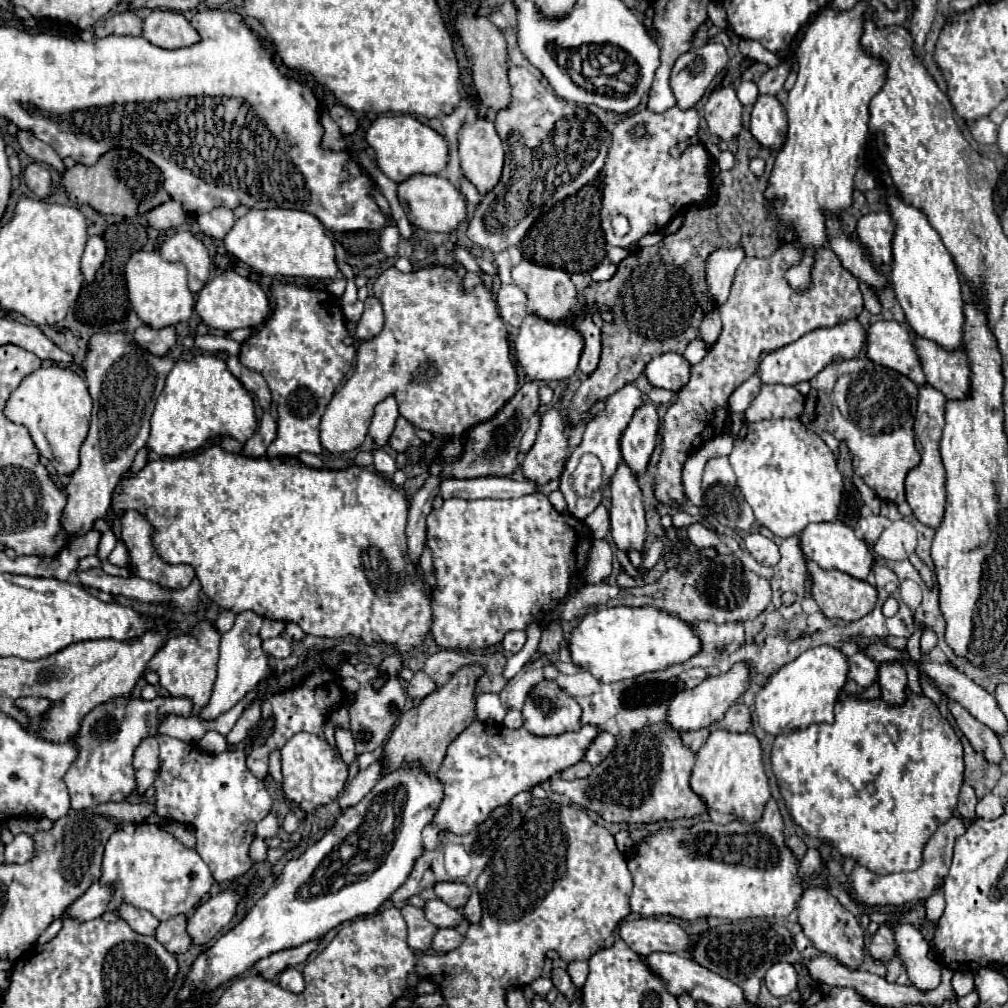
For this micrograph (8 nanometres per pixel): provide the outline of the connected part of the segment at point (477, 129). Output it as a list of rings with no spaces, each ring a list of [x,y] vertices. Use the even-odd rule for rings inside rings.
[[[491,118],[463,126],[459,132],[459,158],[465,178],[481,196],[499,184],[505,154]]]

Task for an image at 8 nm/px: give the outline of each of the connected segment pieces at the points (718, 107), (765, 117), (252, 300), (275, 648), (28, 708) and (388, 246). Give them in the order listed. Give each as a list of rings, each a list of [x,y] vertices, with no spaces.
[[[731,86],[713,90],[705,102],[705,120],[709,130],[721,140],[731,140],[741,130],[743,106]]]
[[[759,96],[753,106],[749,126],[755,140],[761,146],[779,152],[785,146],[785,128],[787,116],[781,102],[775,96]]]
[[[227,270],[221,276],[209,280],[205,284],[205,288],[201,288],[201,292],[197,294],[195,312],[199,314],[199,318],[209,328],[215,328],[215,330],[221,330],[221,332],[229,334],[237,328],[255,328],[255,326],[259,326],[269,314],[269,300],[265,296],[265,292],[255,282],[251,282],[249,278],[239,276],[233,270]]]
[[[277,636],[277,638],[263,640],[263,650],[273,658],[287,658],[291,654],[291,644],[287,638]]]
[[[21,698],[21,700],[17,700],[15,704],[17,704],[19,708],[23,708],[23,710],[31,716],[35,730],[39,728],[39,718],[37,718],[37,716],[49,708],[49,702],[47,702],[45,698]]]
[[[386,226],[381,232],[381,250],[387,258],[393,258],[397,254],[398,244],[400,241],[399,230],[396,226]]]

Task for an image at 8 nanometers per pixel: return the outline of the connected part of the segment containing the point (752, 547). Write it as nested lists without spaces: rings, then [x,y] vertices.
[[[759,532],[745,534],[745,546],[747,546],[749,554],[763,566],[775,566],[779,562],[777,546],[769,538],[761,536]]]

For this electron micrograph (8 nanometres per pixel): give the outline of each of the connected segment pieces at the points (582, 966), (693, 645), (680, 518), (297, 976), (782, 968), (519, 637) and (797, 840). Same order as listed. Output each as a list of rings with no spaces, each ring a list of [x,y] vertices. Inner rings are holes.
[[[575,960],[575,962],[569,962],[569,968],[567,968],[577,992],[583,990],[585,986],[585,980],[587,980],[587,974],[589,974],[589,966],[585,960]]]
[[[615,606],[597,610],[593,614],[587,614],[569,634],[569,652],[577,666],[589,670],[599,682],[619,682],[629,680],[647,672],[659,672],[673,664],[683,664],[701,650],[701,640],[691,628],[689,622],[681,620],[679,616],[671,612],[661,612],[653,606],[641,606],[641,608],[627,608],[627,606]]]
[[[675,512],[675,514],[673,514],[673,528],[675,528],[675,530],[683,530],[683,528],[687,528],[687,526],[693,524],[693,522],[695,522],[695,518],[689,516],[687,512]]]
[[[287,968],[281,972],[281,978],[279,978],[279,986],[293,992],[293,994],[301,994],[305,990],[305,980],[303,980],[303,974],[295,968]]]
[[[779,962],[767,970],[765,984],[775,998],[789,996],[797,988],[797,972],[791,964]]]
[[[521,630],[521,632],[507,632],[501,644],[503,644],[503,648],[509,650],[509,652],[519,652],[519,650],[525,646],[525,640],[527,640],[527,636],[525,636],[523,630]]]
[[[793,834],[789,840],[787,840],[787,846],[795,852],[795,856],[801,860],[803,856],[805,856],[805,852],[807,852],[807,844],[805,844],[805,840],[799,836],[799,834]]]

